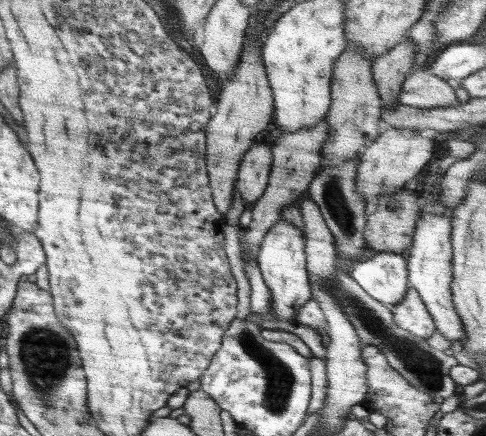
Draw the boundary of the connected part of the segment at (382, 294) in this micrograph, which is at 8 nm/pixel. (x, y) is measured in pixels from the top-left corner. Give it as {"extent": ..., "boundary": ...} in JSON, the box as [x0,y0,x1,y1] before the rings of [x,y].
{"extent":[350,252,407,307],"boundary":[[[381,252],[357,262],[350,276],[371,298],[393,307],[407,294],[407,266],[401,253]]]}

